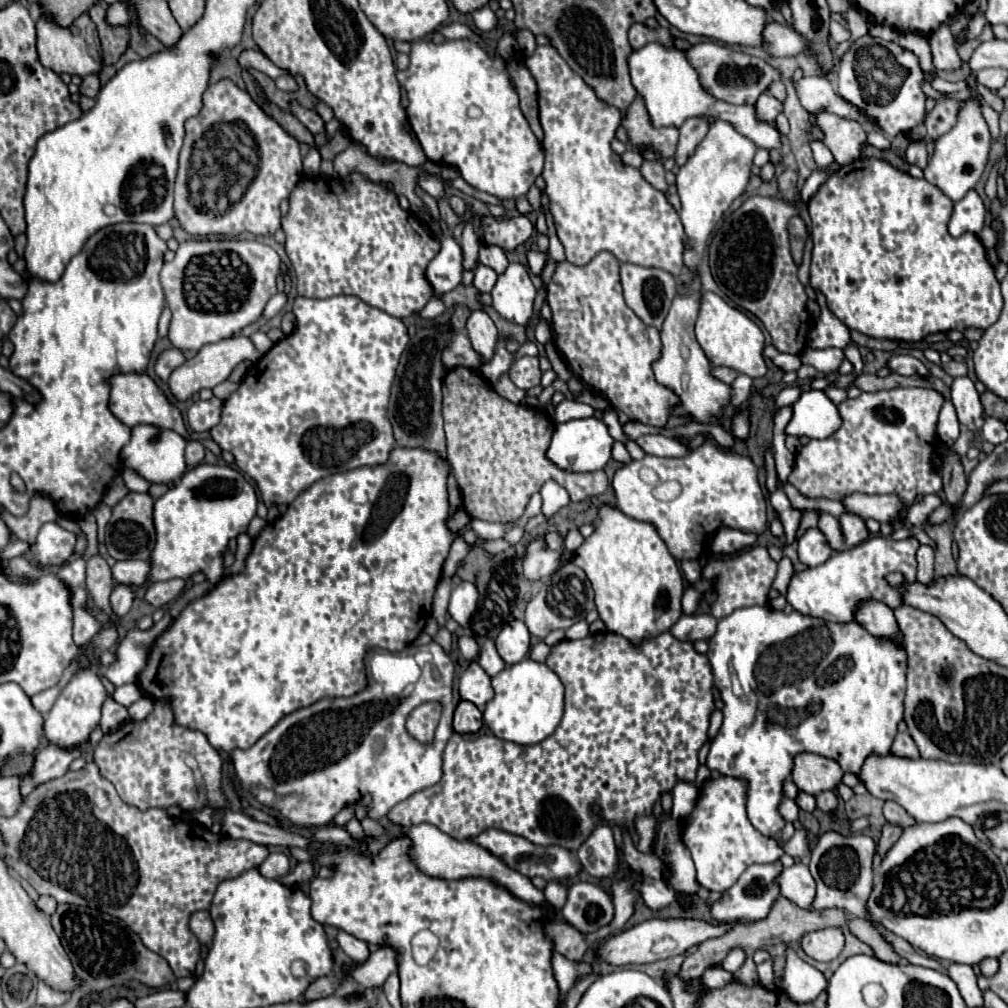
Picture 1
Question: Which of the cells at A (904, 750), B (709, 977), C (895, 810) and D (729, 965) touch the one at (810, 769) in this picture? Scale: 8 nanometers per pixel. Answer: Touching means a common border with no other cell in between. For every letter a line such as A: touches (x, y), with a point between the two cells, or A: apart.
A: apart
B: apart
C: apart
D: apart

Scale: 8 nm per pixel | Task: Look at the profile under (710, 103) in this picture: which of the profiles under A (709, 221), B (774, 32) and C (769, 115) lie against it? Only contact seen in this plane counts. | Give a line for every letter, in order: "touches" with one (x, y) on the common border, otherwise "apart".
A: touches (737, 130)
B: apart
C: touches (760, 120)

